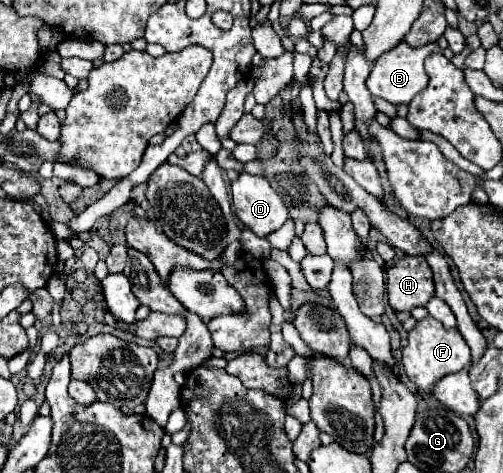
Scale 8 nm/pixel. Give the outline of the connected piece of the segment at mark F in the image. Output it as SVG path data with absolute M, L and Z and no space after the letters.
M428 317L418 321L416 327L408 333L408 345L402 349L402 365L404 365L404 373L416 387L420 387L426 393L432 393L440 377L468 369L470 349L462 339L462 335L458 333L458 329L444 329L440 321Z

